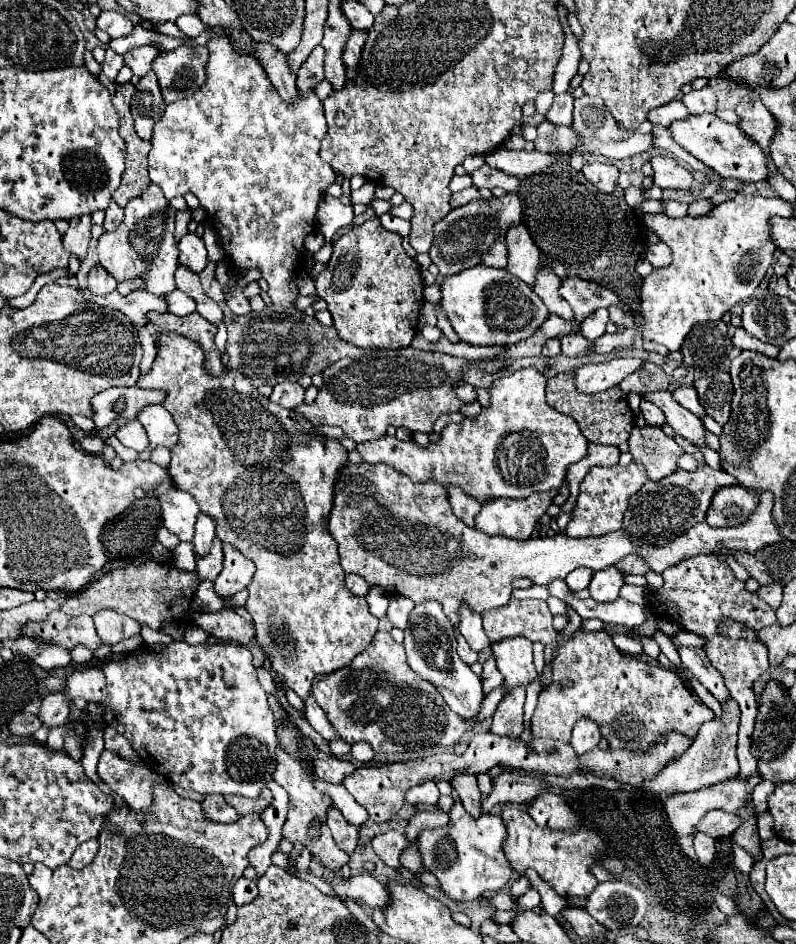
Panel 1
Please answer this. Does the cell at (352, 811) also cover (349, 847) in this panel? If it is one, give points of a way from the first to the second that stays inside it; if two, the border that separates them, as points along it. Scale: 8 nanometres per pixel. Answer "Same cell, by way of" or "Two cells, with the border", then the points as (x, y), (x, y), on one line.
Two cells, with the border (332, 806), (339, 809), (343, 817), (351, 825), (358, 828)

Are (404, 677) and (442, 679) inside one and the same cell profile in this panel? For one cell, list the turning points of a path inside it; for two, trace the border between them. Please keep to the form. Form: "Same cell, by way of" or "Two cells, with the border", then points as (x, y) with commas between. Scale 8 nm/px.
Two cells, with the border (404, 643), (407, 663), (409, 663), (411, 669), (423, 679), (426, 679), (426, 682), (431, 682), (442, 695), (445, 703), (458, 716)

